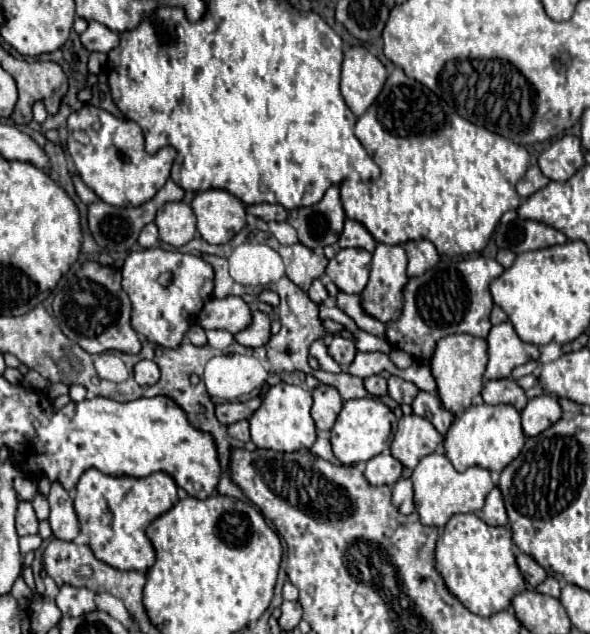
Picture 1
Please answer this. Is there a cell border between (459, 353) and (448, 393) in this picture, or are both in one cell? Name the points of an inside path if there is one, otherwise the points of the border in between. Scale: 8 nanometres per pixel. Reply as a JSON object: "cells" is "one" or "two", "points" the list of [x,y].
{"cells":"one","points":[[449,362]]}

